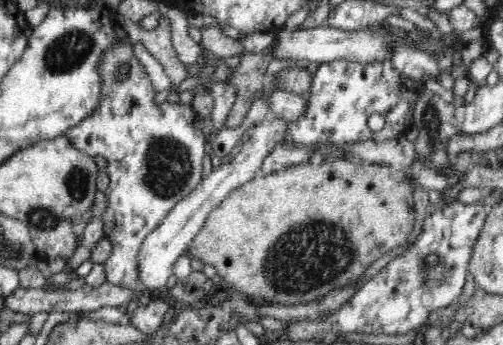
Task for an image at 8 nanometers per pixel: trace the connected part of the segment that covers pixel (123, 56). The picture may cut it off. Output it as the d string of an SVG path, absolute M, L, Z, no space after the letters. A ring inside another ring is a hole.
M110 43L109 47L106 47L105 51L102 51L101 59L98 59L97 69L98 74L100 74L101 79L101 91L102 98L98 101L97 107L94 107L94 111L88 115L85 119L82 119L81 123L70 127L69 131L66 131L66 138L76 150L84 152L84 154L92 157L104 157L106 159L106 172L110 177L110 184L108 184L108 189L104 193L106 200L108 200L108 206L106 207L106 212L102 215L102 220L104 223L103 237L110 241L112 245L112 252L110 258L103 263L104 271L106 273L106 279L108 282L120 287L126 287L127 289L141 289L140 284L138 284L138 253L141 251L142 243L144 238L150 232L152 232L158 225L168 216L168 213L174 209L178 202L184 200L191 192L197 189L197 185L201 183L203 179L202 176L202 157L204 157L204 143L206 143L205 135L202 129L198 127L199 116L193 110L193 107L189 104L184 104L180 100L173 103L169 102L167 99L161 103L156 103L154 97L158 91L154 90L154 85L146 68L142 65L138 57L134 54L134 46L132 44L125 45L125 43ZM120 63L129 63L129 78L126 78L123 82L116 82L116 67Z

